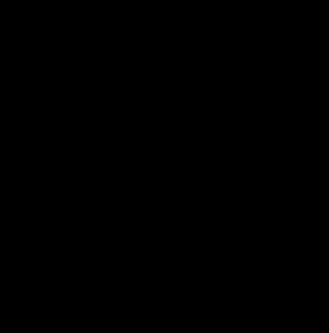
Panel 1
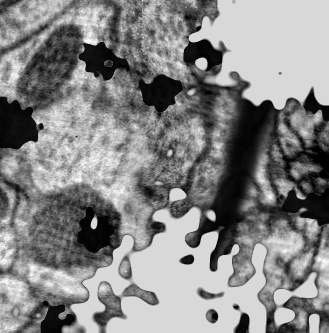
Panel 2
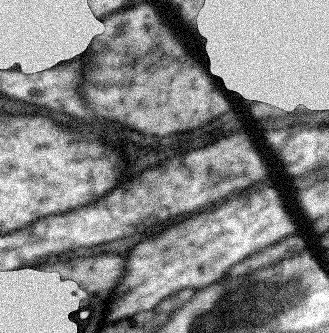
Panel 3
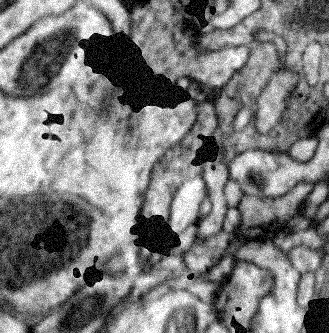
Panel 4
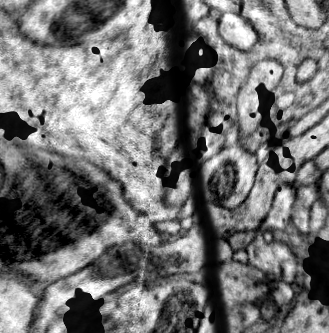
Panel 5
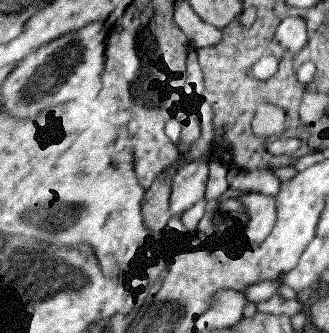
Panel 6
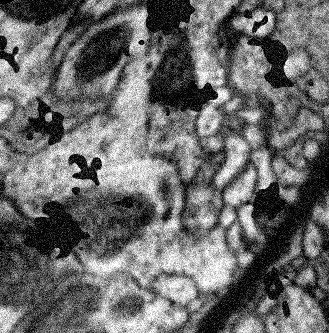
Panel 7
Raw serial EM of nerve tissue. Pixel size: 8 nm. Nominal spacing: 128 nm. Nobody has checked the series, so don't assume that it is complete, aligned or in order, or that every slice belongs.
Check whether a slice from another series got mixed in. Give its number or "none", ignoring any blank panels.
3

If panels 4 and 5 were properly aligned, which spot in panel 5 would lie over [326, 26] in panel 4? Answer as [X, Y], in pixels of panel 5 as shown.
[318, 36]

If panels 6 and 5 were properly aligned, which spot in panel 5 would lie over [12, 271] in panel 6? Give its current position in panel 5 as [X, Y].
[39, 213]

